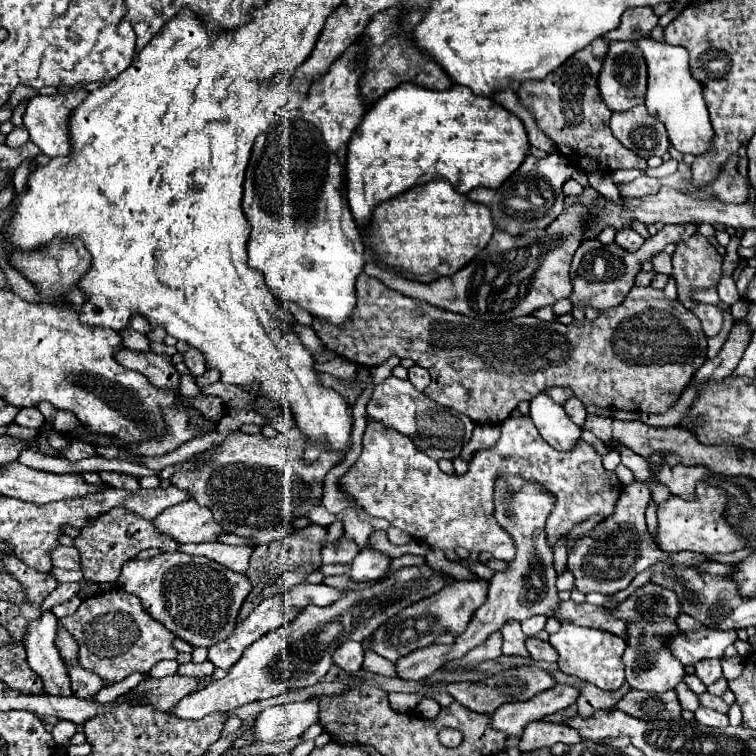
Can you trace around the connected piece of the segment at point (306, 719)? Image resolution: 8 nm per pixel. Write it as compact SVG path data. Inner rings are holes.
M317 698L267 708L259 714L255 722L253 740L255 742L285 742L295 736L301 736L311 724L319 722L317 714L319 714Z

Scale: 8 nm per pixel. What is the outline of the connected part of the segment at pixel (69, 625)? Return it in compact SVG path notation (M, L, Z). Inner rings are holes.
M119 588L83 600L81 606L77 608L77 612L73 616L61 618L59 624L65 626L75 636L75 640L79 644L79 664L83 668L99 674L105 684L121 682L123 678L127 678L133 672L145 672L147 674L155 662L177 656L177 650L171 646L171 642L175 638L173 632L167 632L167 628L163 624L159 624L157 620L147 616L147 612L143 610L137 596L127 594L127 592L119 590Z

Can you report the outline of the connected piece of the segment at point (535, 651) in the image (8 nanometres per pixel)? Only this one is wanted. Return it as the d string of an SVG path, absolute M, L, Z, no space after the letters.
M535 638L527 640L527 650L529 650L533 660L543 660L543 662L555 664L557 658L559 658L559 654L555 652L555 648L551 648L549 642L541 642L541 640L535 640Z

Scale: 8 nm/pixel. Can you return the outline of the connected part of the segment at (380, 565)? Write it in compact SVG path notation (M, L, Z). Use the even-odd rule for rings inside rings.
M365 548L353 560L349 576L353 582L375 582L389 570L389 564L389 556L375 548Z

